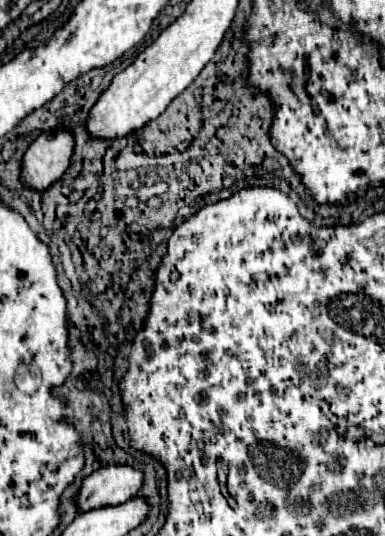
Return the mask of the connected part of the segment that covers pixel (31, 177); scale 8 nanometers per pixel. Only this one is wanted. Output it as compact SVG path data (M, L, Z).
M57 129L41 133L23 155L19 179L29 189L45 191L61 179L61 175L69 167L71 153L73 135L69 131Z

